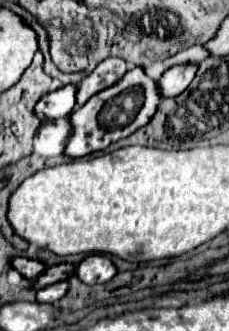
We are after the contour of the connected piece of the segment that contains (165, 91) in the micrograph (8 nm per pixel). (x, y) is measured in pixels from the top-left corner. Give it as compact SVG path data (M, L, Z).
M184 63L170 67L158 81L162 97L174 97L182 93L196 75L196 63Z

